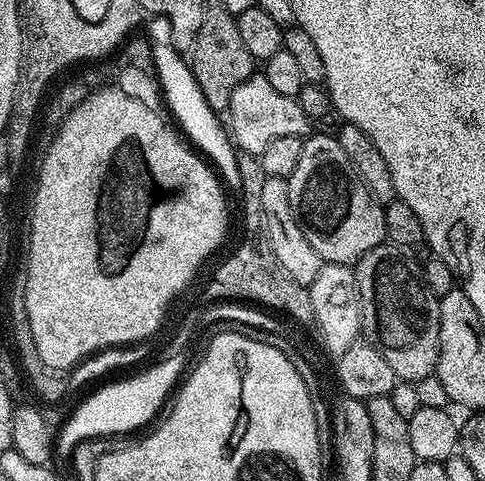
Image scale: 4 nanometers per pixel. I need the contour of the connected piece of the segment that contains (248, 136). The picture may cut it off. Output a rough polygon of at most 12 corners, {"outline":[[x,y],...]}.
{"outline":[[255,72],[231,92],[227,129],[238,151],[311,130],[296,98]]}

